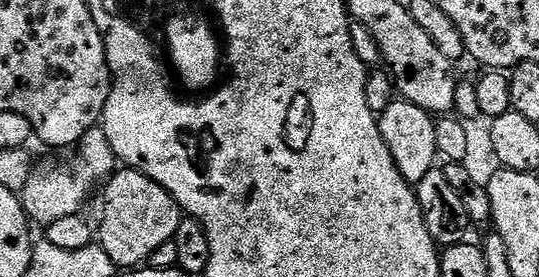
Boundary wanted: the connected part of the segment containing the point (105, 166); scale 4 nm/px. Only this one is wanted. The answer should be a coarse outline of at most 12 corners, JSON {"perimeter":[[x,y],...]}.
{"perimeter":[[104,128],[70,161],[34,168],[19,194],[44,227],[84,210],[118,168]]}

